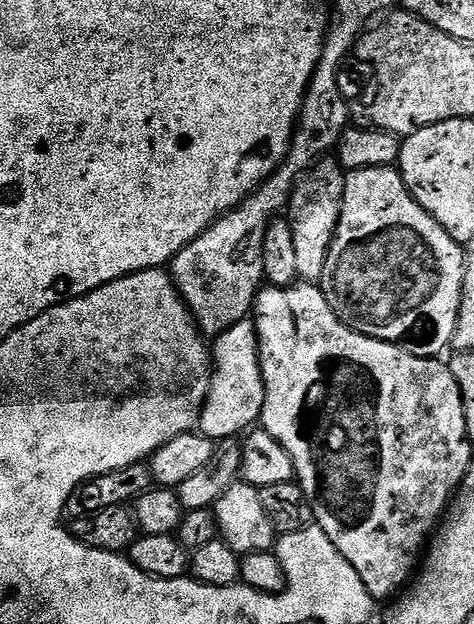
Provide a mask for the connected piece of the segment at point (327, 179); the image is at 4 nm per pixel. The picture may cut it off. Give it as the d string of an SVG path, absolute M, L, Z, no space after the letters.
M322 157L302 174L289 198L287 218L295 237L295 254L299 276L304 282L320 284L329 246L343 209L347 172L336 158Z

